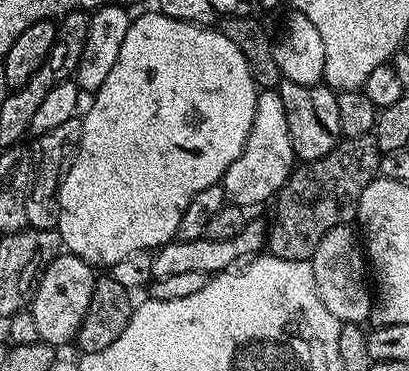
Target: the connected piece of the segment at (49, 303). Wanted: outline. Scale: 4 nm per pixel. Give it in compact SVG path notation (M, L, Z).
M62 253L55 261L51 261L51 265L47 265L37 282L37 292L33 294L31 304L40 342L50 343L52 347L61 349L64 348L64 343L72 344L76 340L97 278L94 268L84 263L78 255Z

